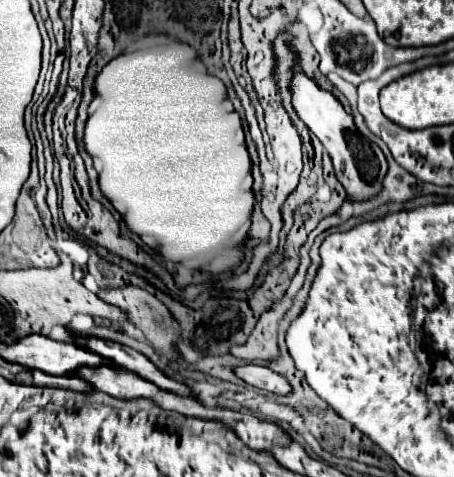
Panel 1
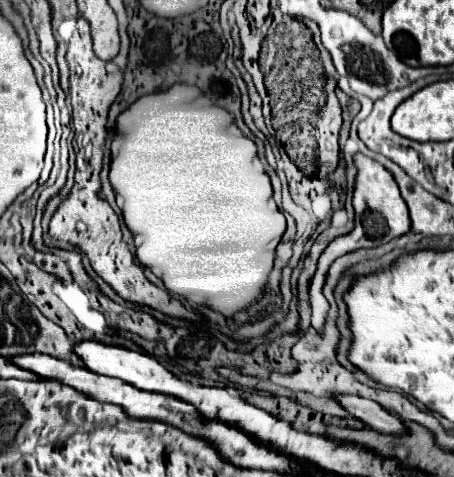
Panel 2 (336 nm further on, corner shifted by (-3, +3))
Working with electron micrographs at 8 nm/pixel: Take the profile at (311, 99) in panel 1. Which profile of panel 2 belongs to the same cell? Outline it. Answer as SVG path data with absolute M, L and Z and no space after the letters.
M356 152L354 154L354 166L358 170L356 174L356 182L354 182L354 194L352 194L352 206L354 206L354 230L350 234L344 234L344 236L338 236L334 238L326 250L322 252L320 260L318 260L318 266L316 266L316 274L310 282L310 288L308 288L308 296L310 296L310 306L312 306L312 326L314 328L320 328L324 324L324 318L326 318L326 312L328 312L328 302L326 298L322 296L322 286L324 286L324 280L326 280L326 272L330 268L330 264L350 252L350 250L356 250L356 248L374 248L374 246L380 246L380 244L386 244L390 242L392 238L400 236L400 234L406 234L410 230L410 218L408 218L408 208L406 208L406 202L402 200L400 192L398 192L398 186L396 186L396 180L392 178L392 174L376 160Z

